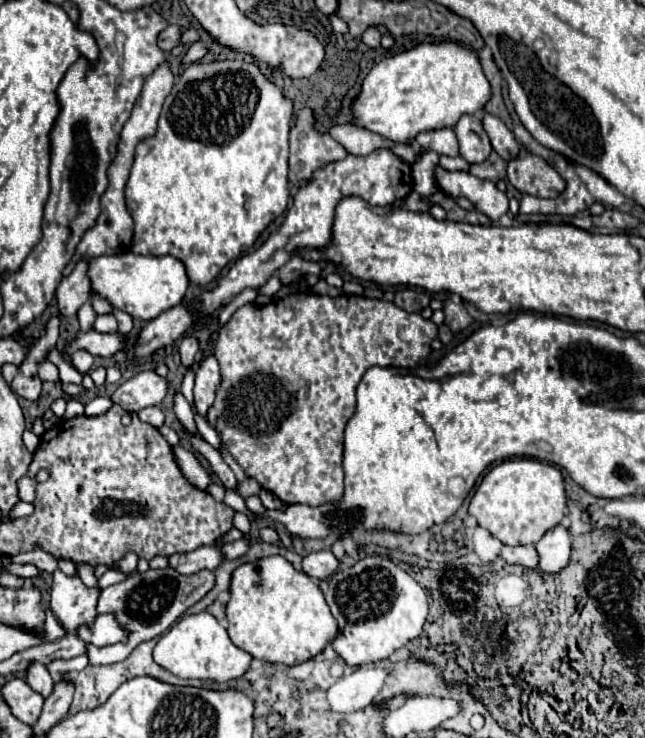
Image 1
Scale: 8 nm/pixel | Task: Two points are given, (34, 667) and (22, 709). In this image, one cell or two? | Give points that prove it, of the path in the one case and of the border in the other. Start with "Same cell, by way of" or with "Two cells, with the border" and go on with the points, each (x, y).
Two cells, with the border (24, 677), (27, 684), (46, 699)

